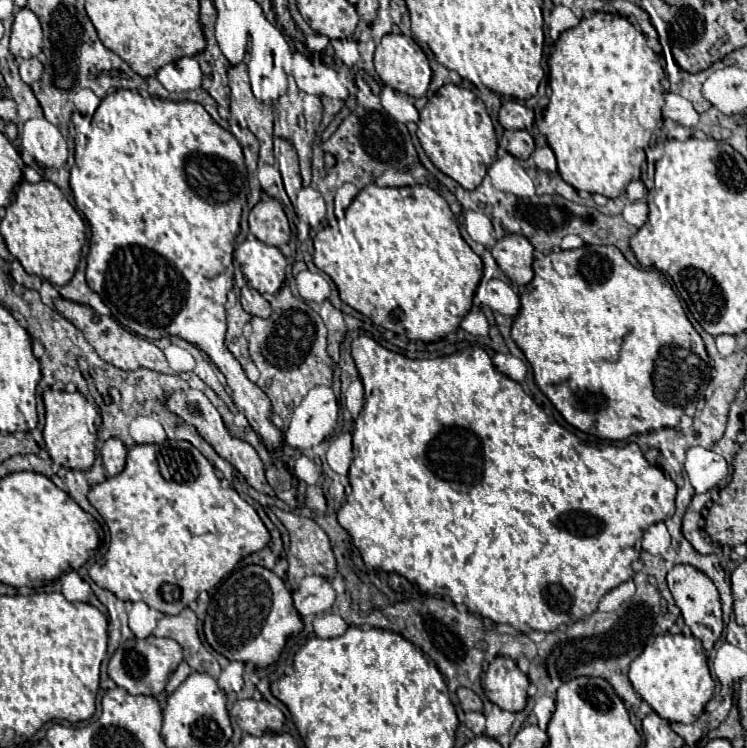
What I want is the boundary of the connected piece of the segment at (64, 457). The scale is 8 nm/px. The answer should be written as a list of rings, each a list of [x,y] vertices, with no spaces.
[[[48,389],[43,394],[46,405],[46,425],[43,439],[46,441],[46,451],[52,461],[74,471],[88,471],[96,459],[96,431],[102,423],[98,409],[86,401],[86,397],[78,391],[52,391]]]

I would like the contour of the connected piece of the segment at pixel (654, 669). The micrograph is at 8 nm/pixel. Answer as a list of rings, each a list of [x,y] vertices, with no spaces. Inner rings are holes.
[[[660,635],[652,645],[648,645],[642,655],[638,655],[630,665],[630,683],[634,691],[666,721],[676,723],[694,723],[698,715],[704,711],[706,703],[714,695],[714,679],[708,671],[708,661],[702,643],[692,635]]]

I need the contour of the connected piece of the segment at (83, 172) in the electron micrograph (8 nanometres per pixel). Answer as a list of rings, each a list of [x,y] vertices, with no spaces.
[[[120,89],[102,99],[88,133],[76,137],[76,163],[70,169],[70,187],[76,207],[84,213],[92,231],[86,279],[112,309],[112,317],[140,337],[178,335],[200,347],[226,377],[236,407],[246,415],[272,459],[286,465],[284,435],[272,423],[270,399],[246,377],[242,365],[224,351],[224,303],[232,289],[232,253],[248,193],[248,173],[236,137],[222,129],[200,103],[152,99]]]

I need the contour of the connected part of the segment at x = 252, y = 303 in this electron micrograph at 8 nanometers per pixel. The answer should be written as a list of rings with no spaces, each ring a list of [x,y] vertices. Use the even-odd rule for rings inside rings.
[[[242,287],[242,295],[240,295],[240,303],[244,307],[244,311],[248,311],[250,315],[258,315],[258,317],[270,317],[272,315],[272,307],[270,303],[252,287]]]

